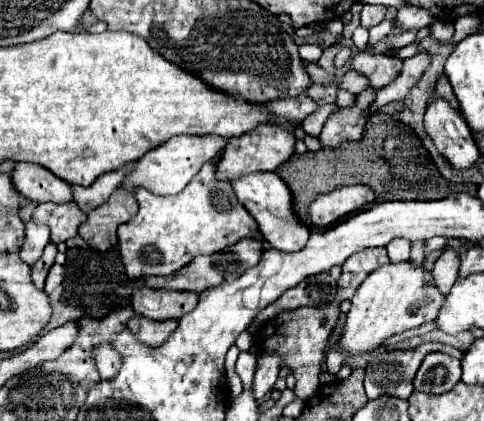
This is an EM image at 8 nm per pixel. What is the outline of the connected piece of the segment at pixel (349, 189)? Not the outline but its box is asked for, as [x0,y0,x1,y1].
[308,186,374,228]

